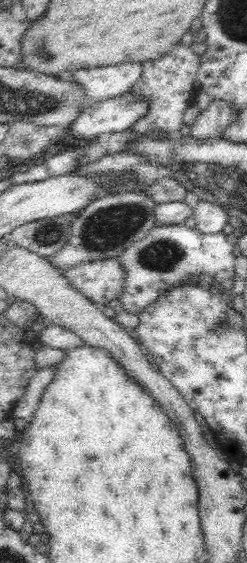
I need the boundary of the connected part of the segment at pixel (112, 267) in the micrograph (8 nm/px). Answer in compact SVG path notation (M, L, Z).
M117 257L86 260L62 272L73 288L97 306L108 304L122 294L125 279L124 267Z

